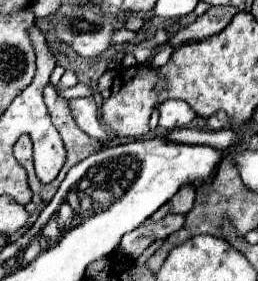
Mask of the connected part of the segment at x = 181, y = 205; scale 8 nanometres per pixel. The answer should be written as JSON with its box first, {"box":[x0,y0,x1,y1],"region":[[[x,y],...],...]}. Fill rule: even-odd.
{"box":[152,186,194,222],"region":[[[184,186],[184,190],[176,192],[176,198],[168,202],[168,206],[162,206],[160,210],[156,210],[156,214],[152,214],[152,222],[162,220],[166,214],[188,214],[192,210],[192,204],[194,204],[194,186]]]}

